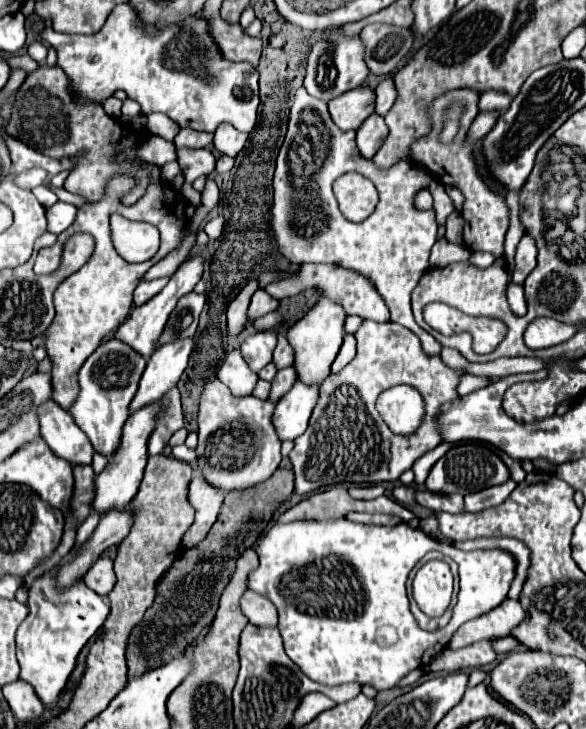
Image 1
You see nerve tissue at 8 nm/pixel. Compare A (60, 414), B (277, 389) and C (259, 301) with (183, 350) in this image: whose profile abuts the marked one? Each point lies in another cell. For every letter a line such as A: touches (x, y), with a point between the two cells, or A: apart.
A: apart
B: apart
C: apart

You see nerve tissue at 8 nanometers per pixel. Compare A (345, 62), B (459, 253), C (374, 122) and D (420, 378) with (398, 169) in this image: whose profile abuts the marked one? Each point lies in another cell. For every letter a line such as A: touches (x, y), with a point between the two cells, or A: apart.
A: touches (313, 96)
B: touches (430, 253)
C: touches (358, 149)
D: touches (416, 336)

